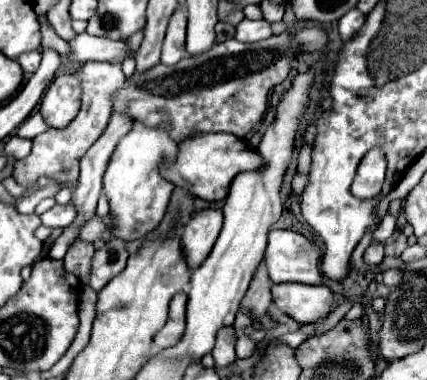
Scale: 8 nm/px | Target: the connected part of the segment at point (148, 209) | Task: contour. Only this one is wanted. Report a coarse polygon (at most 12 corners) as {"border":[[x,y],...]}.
{"border":[[134,122],[102,178],[110,222],[79,239],[142,240],[162,222],[178,144]]}

